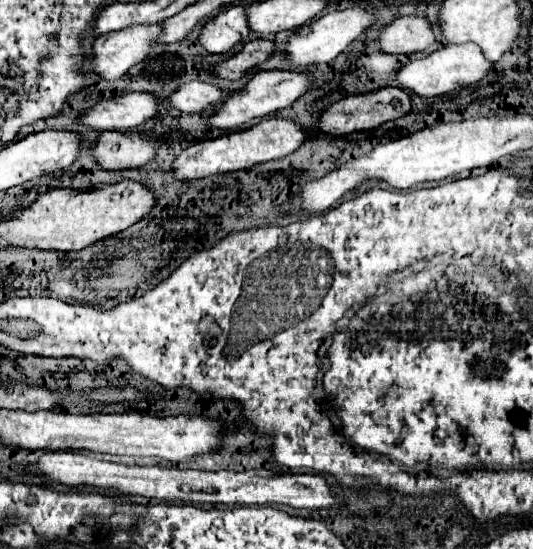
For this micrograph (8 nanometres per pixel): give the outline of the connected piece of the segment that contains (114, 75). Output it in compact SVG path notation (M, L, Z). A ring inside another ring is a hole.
M136 24L134 28L96 38L92 46L92 72L104 80L118 80L136 62L144 60L154 46L158 46L156 38L160 32L158 24Z

